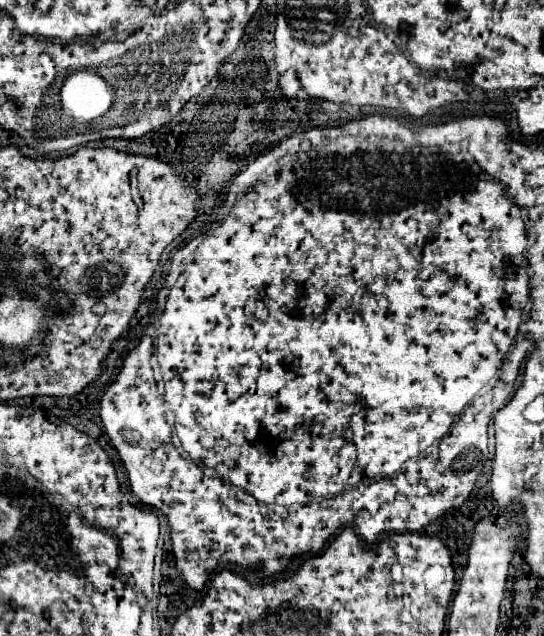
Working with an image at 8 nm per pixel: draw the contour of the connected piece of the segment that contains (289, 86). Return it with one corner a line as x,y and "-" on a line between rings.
288,69
288,71
280,77
280,87
282,87
282,91
284,91
286,97
296,97
298,89
302,87
296,69

